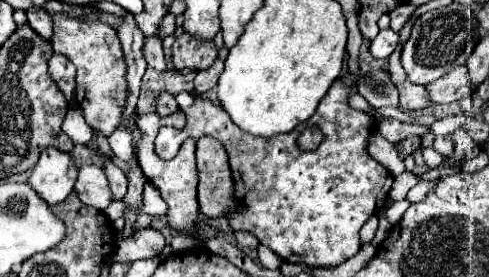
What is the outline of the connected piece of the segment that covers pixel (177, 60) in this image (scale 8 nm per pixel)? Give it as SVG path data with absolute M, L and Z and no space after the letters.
M184 33L182 37L178 37L172 45L172 65L174 69L208 69L214 59L218 57L218 51L214 49L214 43L210 41L208 45L196 45L196 41L192 41L192 37L188 37L188 33Z

